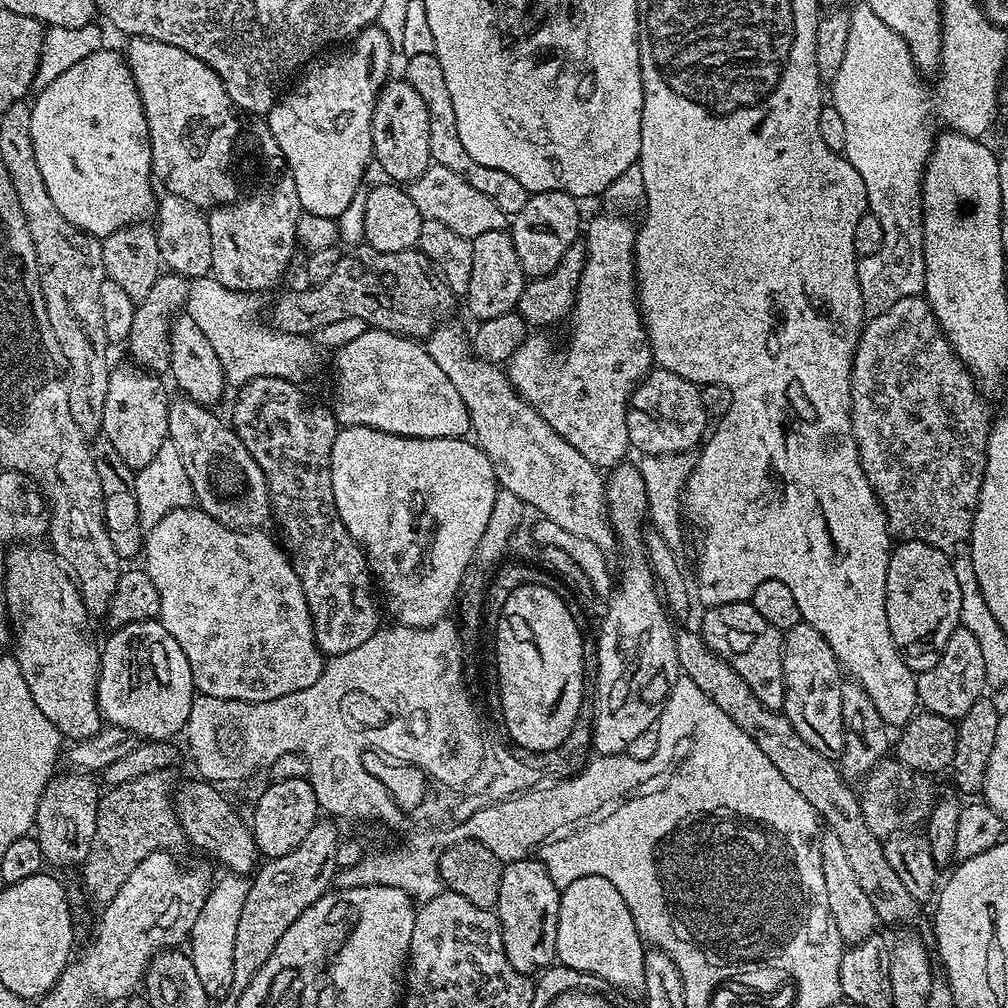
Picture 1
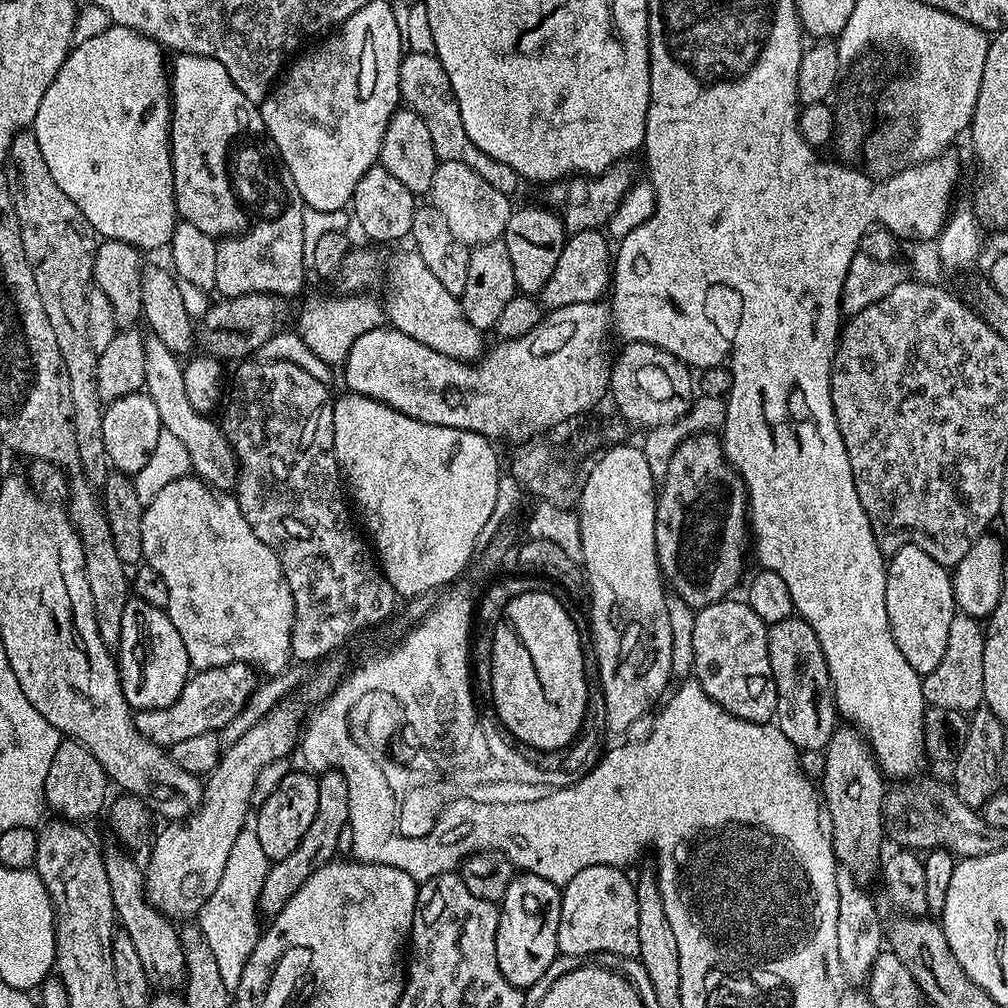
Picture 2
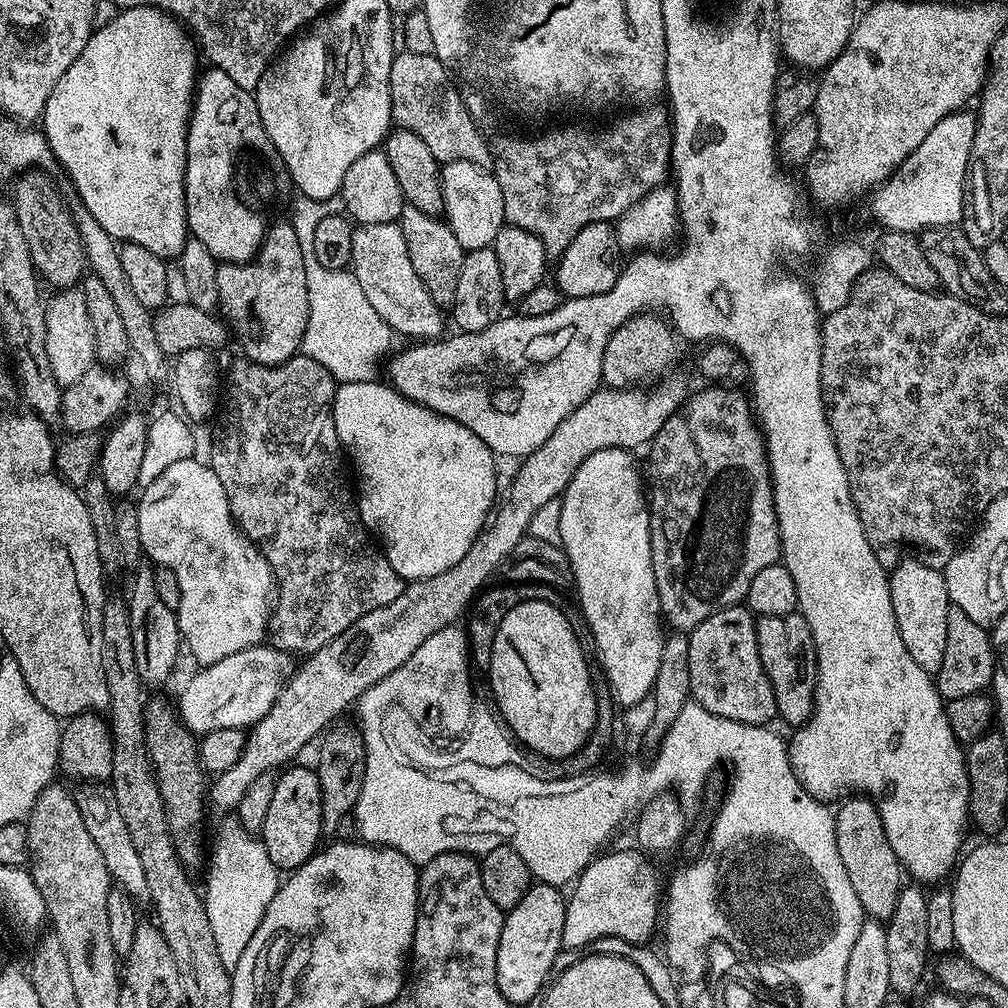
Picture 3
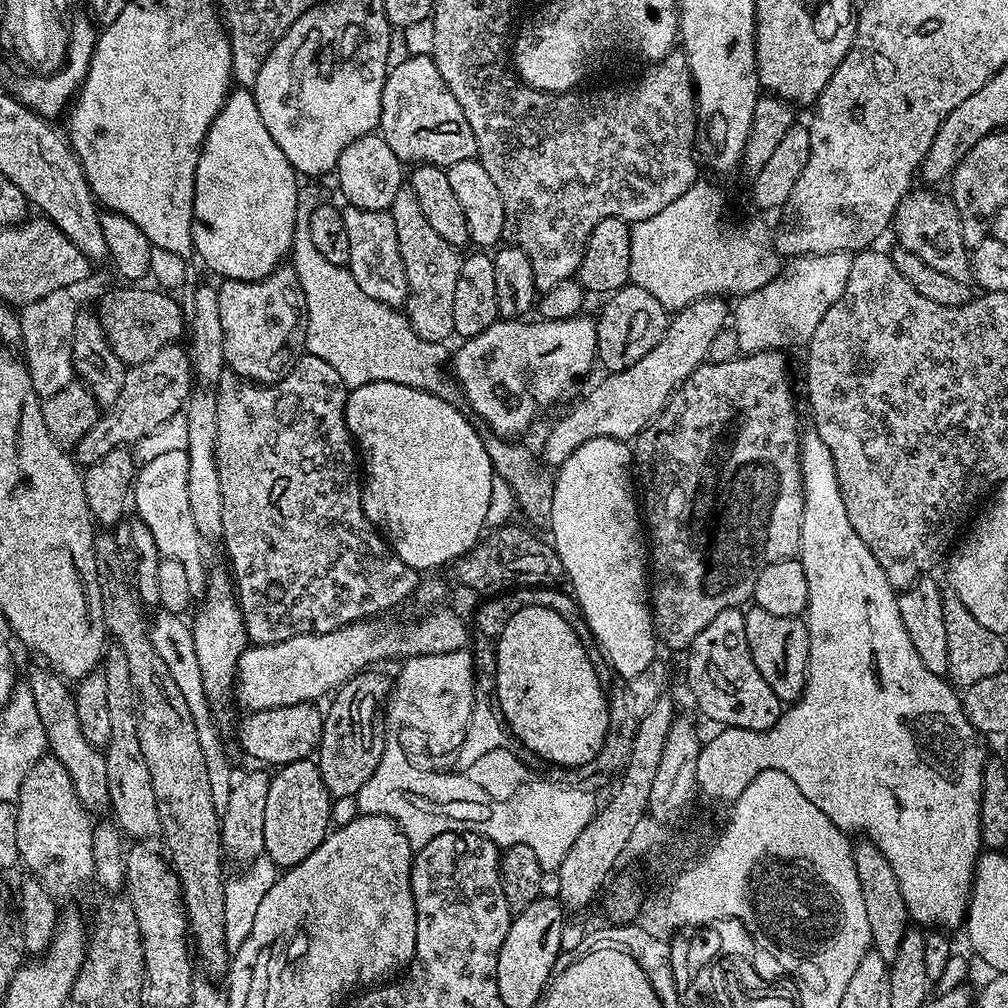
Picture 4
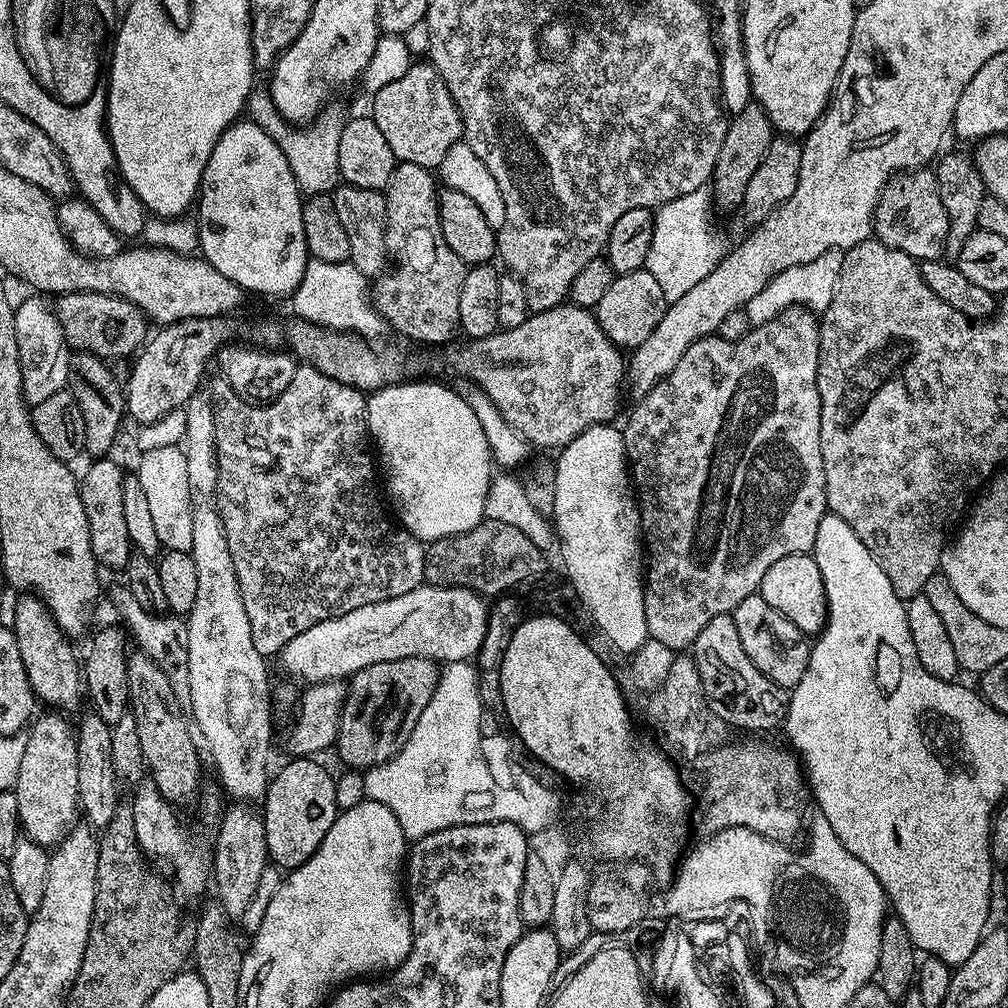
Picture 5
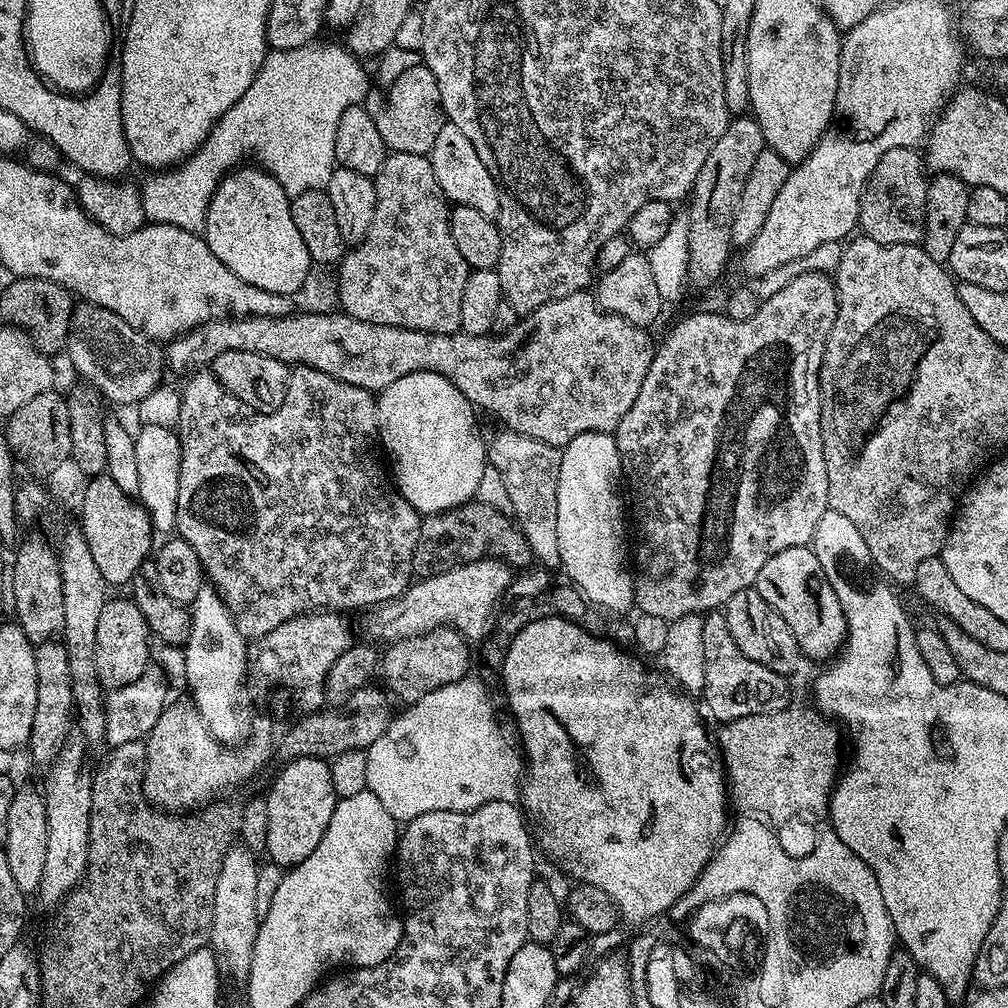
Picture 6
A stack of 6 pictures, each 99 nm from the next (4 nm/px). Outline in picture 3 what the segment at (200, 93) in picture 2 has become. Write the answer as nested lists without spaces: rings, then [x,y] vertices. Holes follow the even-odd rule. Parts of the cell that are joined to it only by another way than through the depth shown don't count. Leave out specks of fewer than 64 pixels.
[[[209,67],[208,73],[199,77],[194,93],[192,117],[188,119],[186,142],[186,218],[191,239],[202,242],[217,262],[245,264],[252,260],[264,244],[266,226],[254,210],[244,212],[232,196],[232,184],[228,184],[228,160],[240,144],[264,144],[268,141],[262,118],[258,114],[255,95],[249,89],[238,86],[230,74],[221,68]]]

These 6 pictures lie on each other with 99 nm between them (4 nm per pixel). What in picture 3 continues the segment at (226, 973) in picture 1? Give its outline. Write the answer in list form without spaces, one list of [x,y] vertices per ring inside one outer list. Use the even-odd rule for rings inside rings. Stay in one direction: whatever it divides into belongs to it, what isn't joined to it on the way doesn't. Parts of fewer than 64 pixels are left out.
[[[228,814],[221,820],[220,837],[208,864],[208,885],[202,888],[202,899],[222,966],[231,973],[238,966],[238,958],[242,958],[246,946],[250,946],[250,938],[254,938],[254,930],[258,930],[266,906],[270,906],[274,894],[280,889],[282,872],[270,862],[263,839],[257,833],[247,832],[240,825],[239,816]]]

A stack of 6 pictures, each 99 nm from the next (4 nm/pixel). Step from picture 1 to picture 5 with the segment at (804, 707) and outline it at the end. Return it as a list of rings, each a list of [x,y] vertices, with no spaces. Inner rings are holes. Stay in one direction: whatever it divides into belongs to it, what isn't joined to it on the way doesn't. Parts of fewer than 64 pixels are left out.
[[[760,595],[747,596],[738,602],[738,606],[731,612],[734,618],[734,626],[738,630],[738,638],[742,642],[742,650],[750,657],[750,662],[770,678],[779,688],[791,690],[802,682],[802,674],[806,674],[806,666],[810,662],[809,637],[786,614],[778,614],[770,602]]]

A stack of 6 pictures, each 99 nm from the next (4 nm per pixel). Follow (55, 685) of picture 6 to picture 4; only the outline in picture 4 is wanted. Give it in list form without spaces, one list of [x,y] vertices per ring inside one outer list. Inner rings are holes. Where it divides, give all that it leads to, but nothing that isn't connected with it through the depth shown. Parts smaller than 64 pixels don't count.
[[[46,754],[42,757],[35,766],[30,770],[30,774],[26,774],[26,778],[20,787],[20,794],[15,801],[16,813],[18,814],[18,850],[20,851],[20,864],[23,867],[28,867],[33,877],[39,880],[40,885],[53,896],[58,902],[68,900],[80,887],[83,886],[87,880],[91,881],[94,877],[94,838],[92,837],[92,830],[94,827],[93,817],[82,806],[82,802],[78,802],[78,794],[74,790],[74,782],[70,782],[70,774],[66,772],[66,766],[58,760],[58,758],[51,754]]]

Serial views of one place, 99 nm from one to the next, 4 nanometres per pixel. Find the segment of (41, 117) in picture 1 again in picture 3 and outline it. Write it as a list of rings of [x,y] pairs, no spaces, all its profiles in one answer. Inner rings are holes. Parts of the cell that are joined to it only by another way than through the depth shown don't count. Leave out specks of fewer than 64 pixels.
[[[138,6],[117,11],[114,22],[97,27],[86,42],[82,54],[74,58],[70,70],[58,78],[58,86],[50,94],[44,107],[42,117],[42,131],[48,140],[55,163],[61,164],[68,171],[72,184],[76,187],[79,203],[94,214],[94,222],[106,230],[113,240],[126,244],[146,246],[150,254],[158,254],[165,258],[179,257],[180,251],[188,239],[188,219],[186,218],[186,194],[184,193],[184,179],[186,178],[186,142],[188,141],[188,119],[192,117],[194,107],[194,93],[198,83],[196,72],[196,56],[198,60],[198,44],[186,31],[183,23],[160,8]]]

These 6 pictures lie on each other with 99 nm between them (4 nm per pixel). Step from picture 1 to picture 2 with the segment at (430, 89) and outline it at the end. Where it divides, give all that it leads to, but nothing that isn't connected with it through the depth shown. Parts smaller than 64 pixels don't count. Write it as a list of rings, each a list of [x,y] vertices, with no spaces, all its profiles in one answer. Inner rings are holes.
[[[409,51],[400,62],[400,99],[430,129],[430,142],[436,151],[437,161],[453,160],[462,162],[462,166],[470,166],[474,174],[482,174],[494,190],[502,190],[502,194],[511,197],[522,177],[506,162],[498,162],[490,158],[490,154],[482,154],[474,142],[470,142],[470,134],[466,134],[466,126],[462,126],[462,110],[458,110],[458,98],[450,86],[450,78],[442,66],[442,62],[433,53],[414,53]]]

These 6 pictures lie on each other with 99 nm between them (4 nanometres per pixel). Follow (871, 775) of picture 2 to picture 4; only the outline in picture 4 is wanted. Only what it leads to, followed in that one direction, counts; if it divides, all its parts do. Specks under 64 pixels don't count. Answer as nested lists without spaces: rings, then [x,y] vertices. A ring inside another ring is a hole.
[[[867,842],[857,843],[852,849],[854,866],[858,870],[858,880],[862,882],[862,898],[866,905],[866,918],[870,922],[871,951],[876,952],[883,960],[891,962],[898,954],[898,946],[902,946],[902,938],[910,927],[910,917],[906,910],[906,902],[902,898],[902,890],[898,890],[898,878],[890,867],[890,862],[878,850],[878,846]]]

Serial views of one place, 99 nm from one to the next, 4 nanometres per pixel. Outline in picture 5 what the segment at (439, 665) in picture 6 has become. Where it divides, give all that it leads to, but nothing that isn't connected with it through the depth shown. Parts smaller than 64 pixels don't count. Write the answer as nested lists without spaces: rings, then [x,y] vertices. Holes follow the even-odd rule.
[[[415,656],[394,662],[374,662],[374,666],[366,666],[353,674],[346,684],[348,693],[334,745],[343,767],[348,770],[377,768],[398,755],[414,730],[418,706],[430,702],[440,673],[437,661]]]

